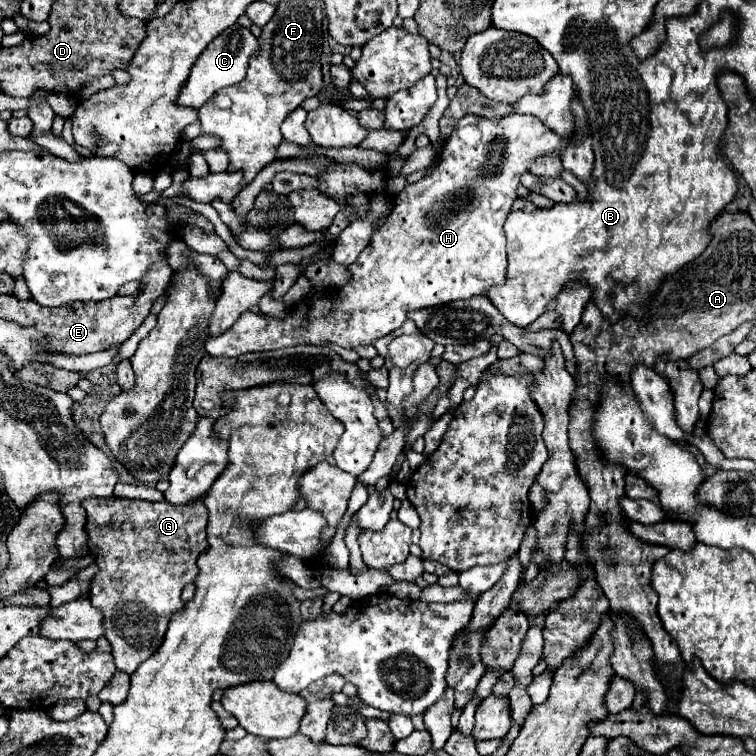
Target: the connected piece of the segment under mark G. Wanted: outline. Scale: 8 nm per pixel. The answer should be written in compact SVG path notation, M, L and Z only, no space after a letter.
M116 496L86 498L82 504L86 510L88 548L96 556L98 568L100 568L98 574L92 578L90 602L104 612L106 640L112 646L116 668L132 674L138 668L138 664L148 660L160 648L172 614L184 606L184 602L180 600L182 588L188 582L194 582L198 576L196 560L202 552L208 550L208 540L206 540L208 510L202 502L174 506L174 504L168 504L168 500L146 502L146 500L128 500L128 498L116 498Z

